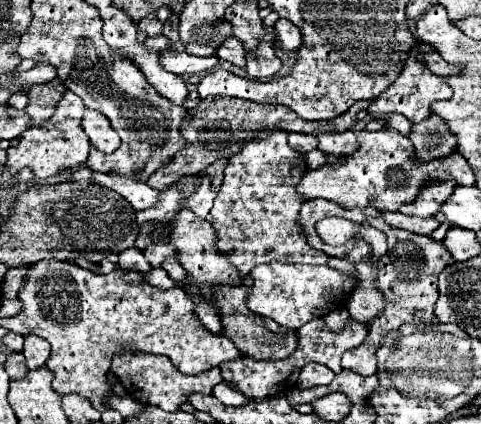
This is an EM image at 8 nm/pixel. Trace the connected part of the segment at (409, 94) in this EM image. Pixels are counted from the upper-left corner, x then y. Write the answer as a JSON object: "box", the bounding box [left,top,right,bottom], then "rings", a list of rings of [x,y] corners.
{"box":[373,49,451,123],"rings":[[[417,49],[409,53],[409,59],[403,67],[403,71],[399,73],[399,77],[393,81],[393,85],[383,91],[377,99],[375,99],[375,105],[373,105],[373,111],[375,115],[387,115],[387,113],[401,113],[405,115],[409,121],[413,123],[419,123],[423,119],[427,119],[431,115],[431,103],[433,101],[441,101],[441,99],[449,99],[451,97],[451,87],[445,83],[443,77],[437,77],[433,75],[421,61],[417,61]]]}

